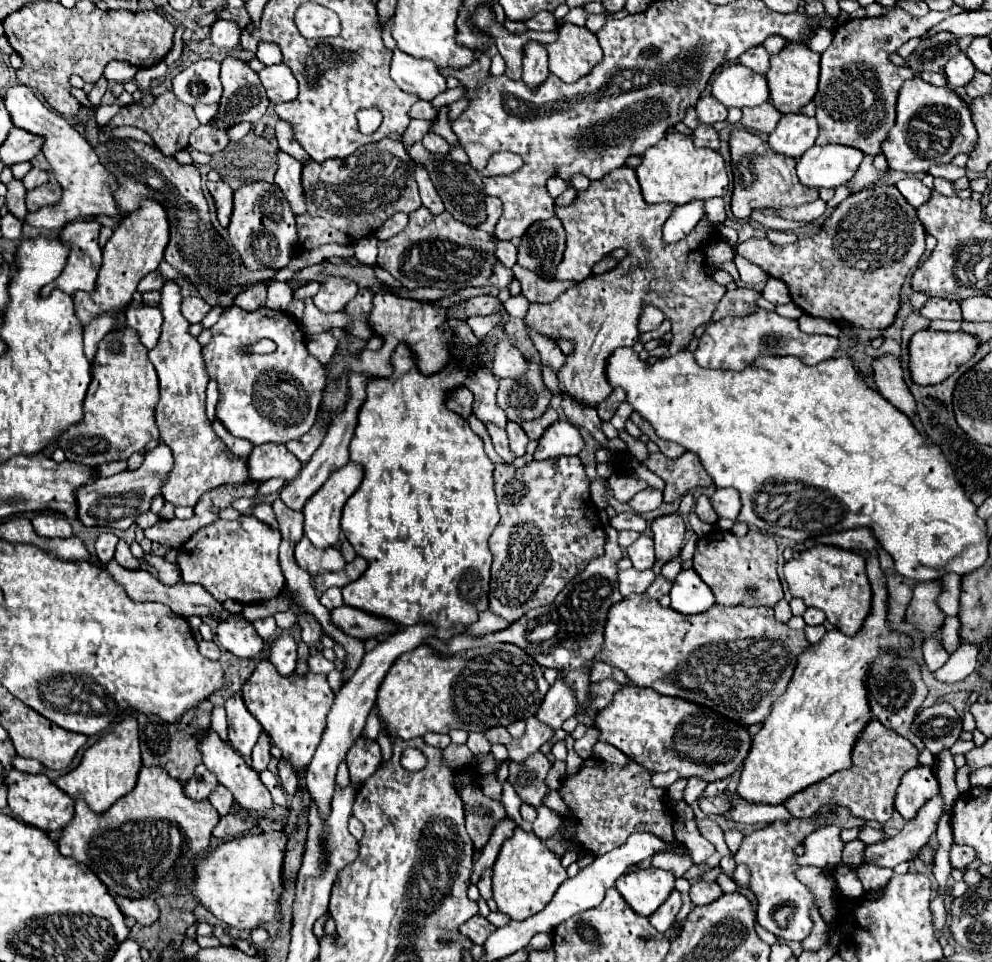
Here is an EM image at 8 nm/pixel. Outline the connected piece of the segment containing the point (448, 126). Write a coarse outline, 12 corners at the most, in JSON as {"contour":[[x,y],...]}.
{"contour":[[448,106],[438,110],[430,132],[450,145],[458,143],[448,118]]}

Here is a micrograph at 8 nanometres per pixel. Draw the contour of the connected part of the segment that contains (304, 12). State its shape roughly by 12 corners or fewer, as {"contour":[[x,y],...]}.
{"contour":[[302,4],[296,26],[306,38],[336,36],[338,16]]}

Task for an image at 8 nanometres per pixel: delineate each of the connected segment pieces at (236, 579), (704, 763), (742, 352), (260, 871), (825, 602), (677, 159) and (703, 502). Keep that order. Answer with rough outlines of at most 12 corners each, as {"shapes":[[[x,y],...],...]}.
{"shapes":[[[254,516],[216,520],[178,548],[184,582],[218,602],[286,588],[280,532]],[[650,688],[596,714],[602,742],[646,770],[736,774],[746,726]],[[758,310],[706,328],[702,368],[742,370],[758,356],[818,364],[840,340]],[[288,836],[220,844],[194,896],[234,928],[278,916]],[[816,544],[786,562],[792,596],[848,636],[870,612],[866,560]],[[668,132],[636,176],[644,200],[724,196],[722,154]],[[698,496],[694,512],[702,522],[716,524],[714,512],[708,496]]]}

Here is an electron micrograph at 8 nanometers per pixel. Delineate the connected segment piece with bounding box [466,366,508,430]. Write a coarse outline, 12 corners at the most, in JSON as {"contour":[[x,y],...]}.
{"contour":[[480,366],[466,386],[474,392],[474,416],[506,428],[496,406],[498,380]]}

